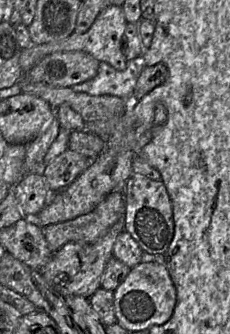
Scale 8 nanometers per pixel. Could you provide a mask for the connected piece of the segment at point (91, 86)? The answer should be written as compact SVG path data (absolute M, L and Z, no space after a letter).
M141 57L127 61L127 63L126 69L116 70L100 61L98 73L93 79L76 84L71 88L93 96L112 95L125 99L131 98L137 80L146 66Z

